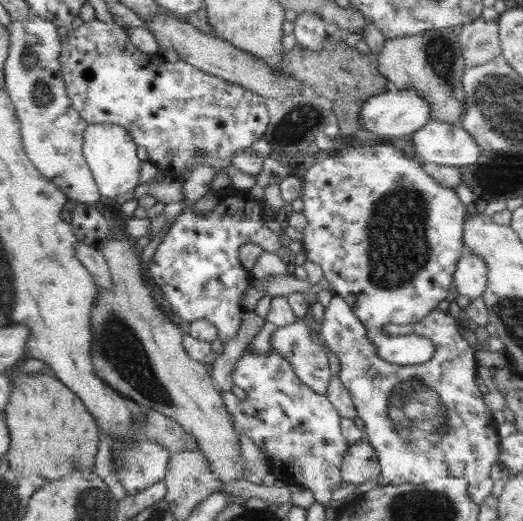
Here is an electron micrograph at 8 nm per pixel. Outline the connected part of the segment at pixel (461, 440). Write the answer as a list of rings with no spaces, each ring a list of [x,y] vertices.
[[[333,294],[329,300],[327,306],[323,309],[323,317],[321,318],[321,323],[314,325],[318,329],[319,342],[324,343],[339,361],[339,370],[337,373],[337,378],[341,381],[341,384],[347,389],[349,397],[353,402],[356,416],[362,420],[364,426],[363,439],[366,440],[376,452],[375,456],[378,460],[378,474],[389,480],[389,484],[398,485],[403,483],[411,484],[421,484],[422,482],[431,481],[435,478],[441,478],[443,476],[453,476],[455,478],[461,478],[467,481],[467,494],[469,498],[477,505],[483,502],[484,498],[487,498],[491,492],[491,487],[493,480],[489,477],[489,470],[491,466],[495,464],[498,460],[498,439],[499,436],[496,433],[496,423],[491,417],[490,410],[483,404],[483,394],[477,389],[477,384],[475,383],[476,372],[475,368],[477,366],[475,358],[473,357],[474,347],[472,345],[472,340],[468,339],[467,336],[462,336],[457,331],[456,318],[451,317],[447,311],[438,311],[437,309],[432,310],[428,313],[425,318],[422,318],[419,322],[413,324],[386,324],[384,327],[385,332],[391,335],[406,335],[406,334],[418,334],[419,336],[424,336],[431,341],[434,351],[432,357],[427,360],[427,362],[422,362],[421,364],[412,365],[397,365],[391,364],[389,360],[379,358],[377,353],[374,351],[374,346],[372,342],[366,337],[366,330],[363,324],[359,322],[359,319],[351,312],[351,308],[347,306],[347,303],[339,298],[337,295]]]

